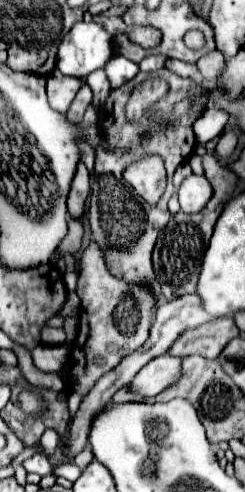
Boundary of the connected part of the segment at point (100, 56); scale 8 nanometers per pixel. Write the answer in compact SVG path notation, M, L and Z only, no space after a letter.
M78 22L60 42L56 68L64 76L86 78L112 58L112 36L96 22Z

